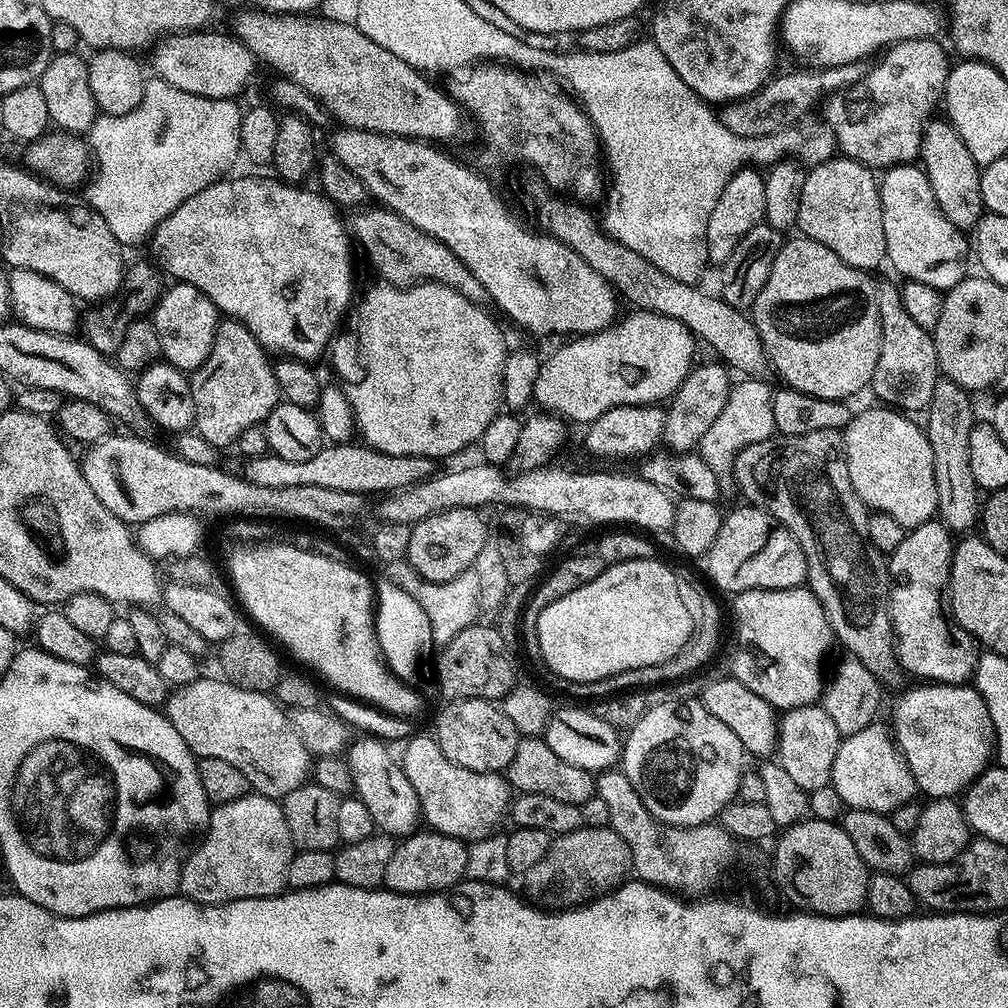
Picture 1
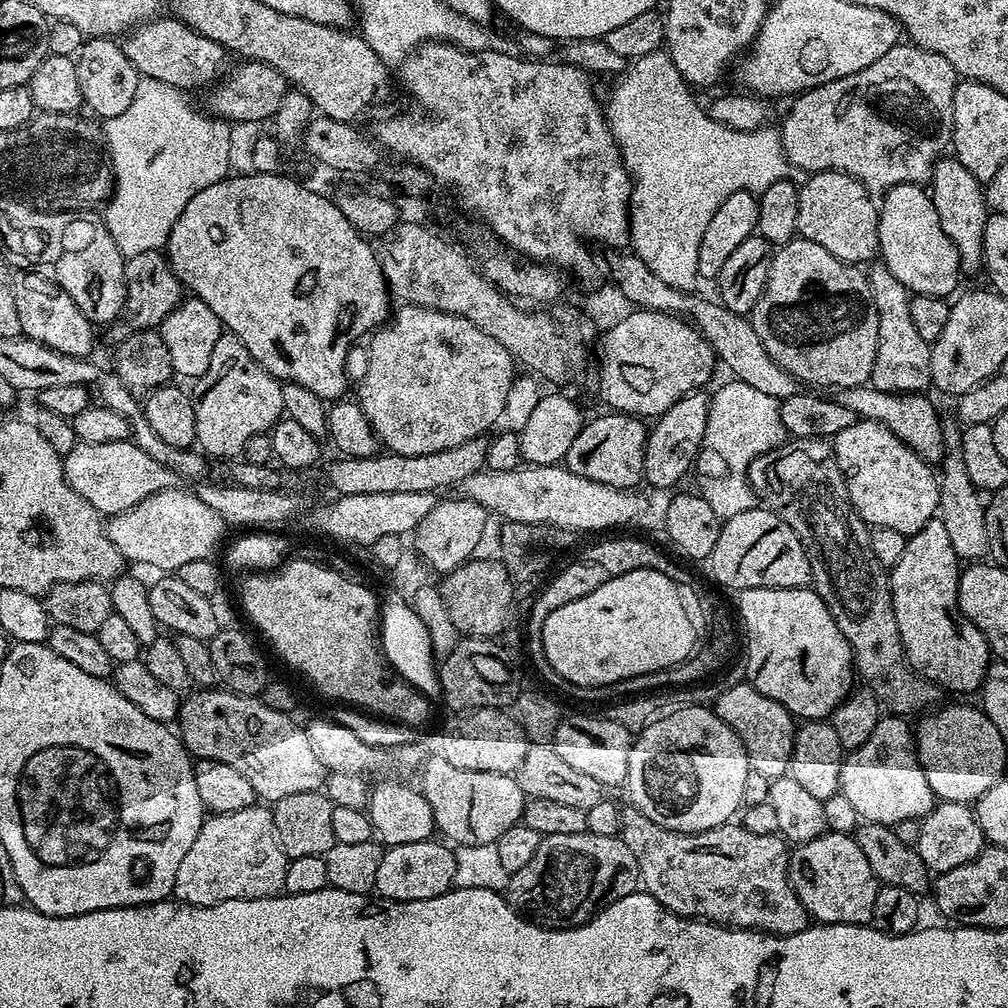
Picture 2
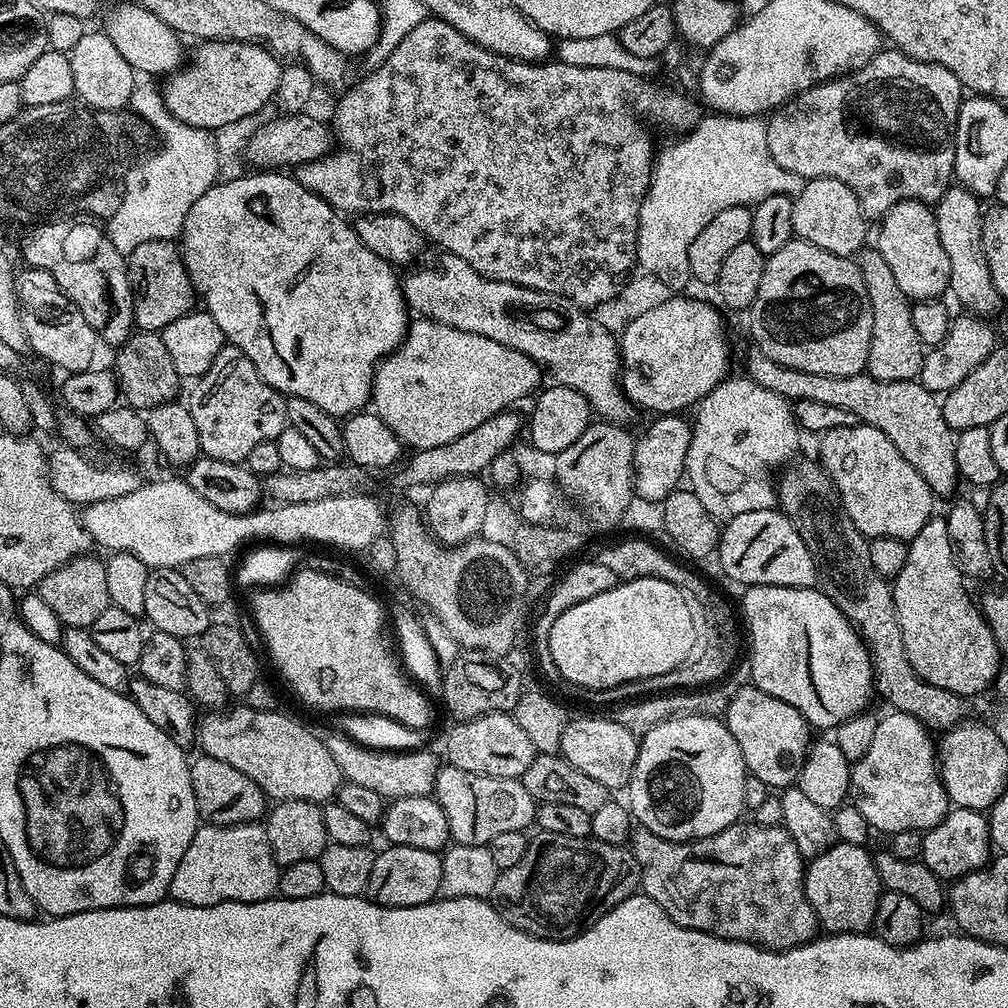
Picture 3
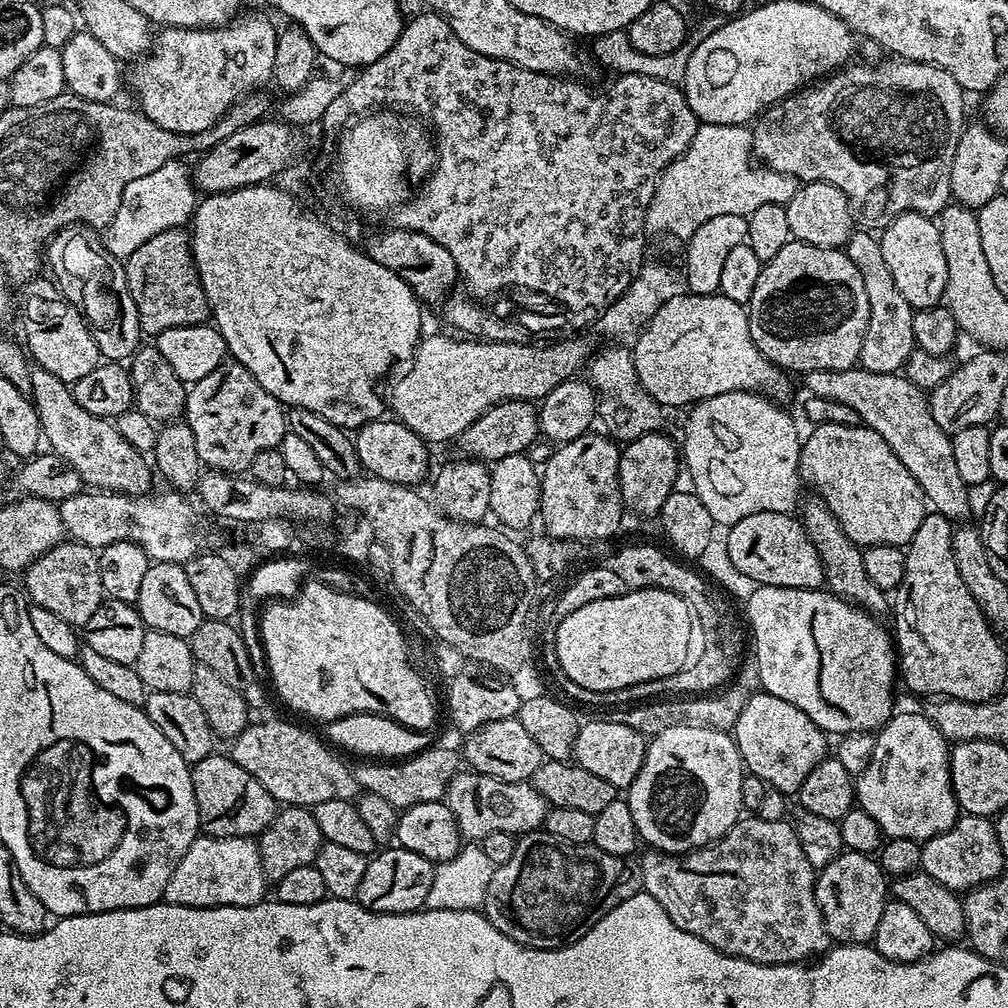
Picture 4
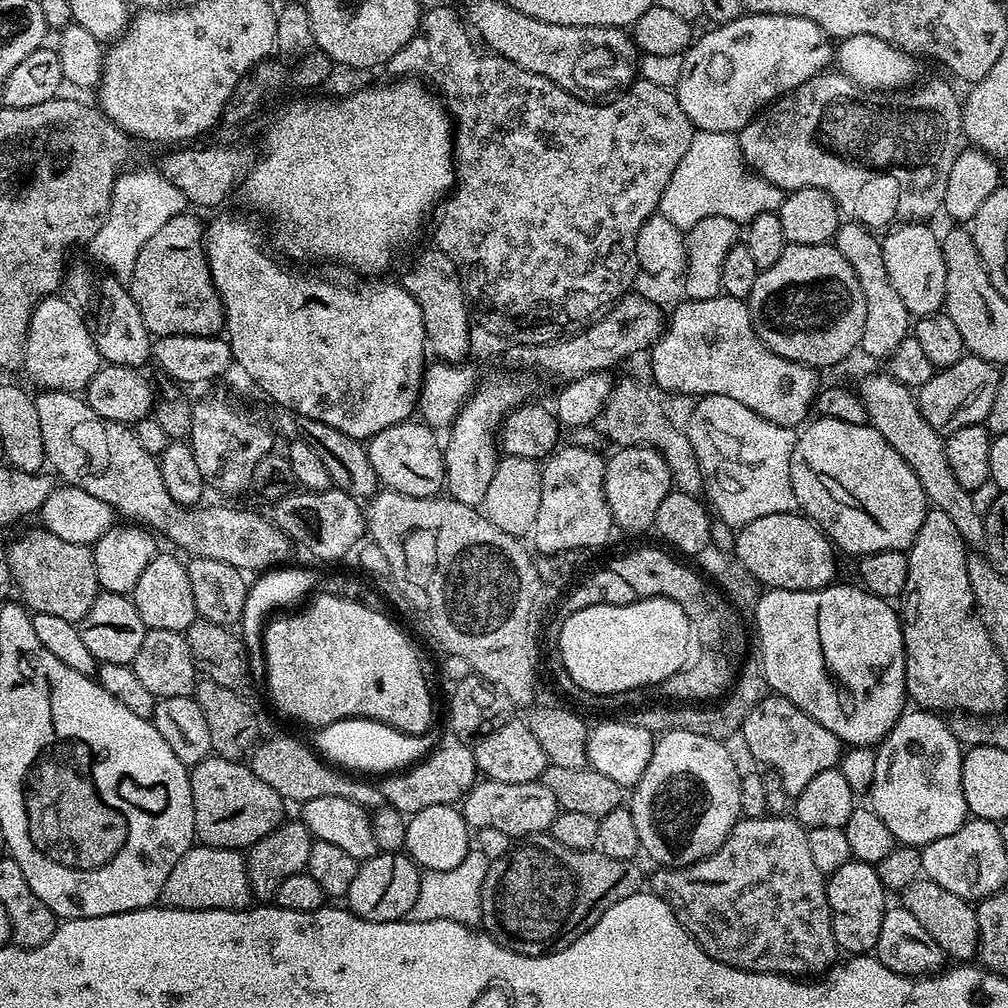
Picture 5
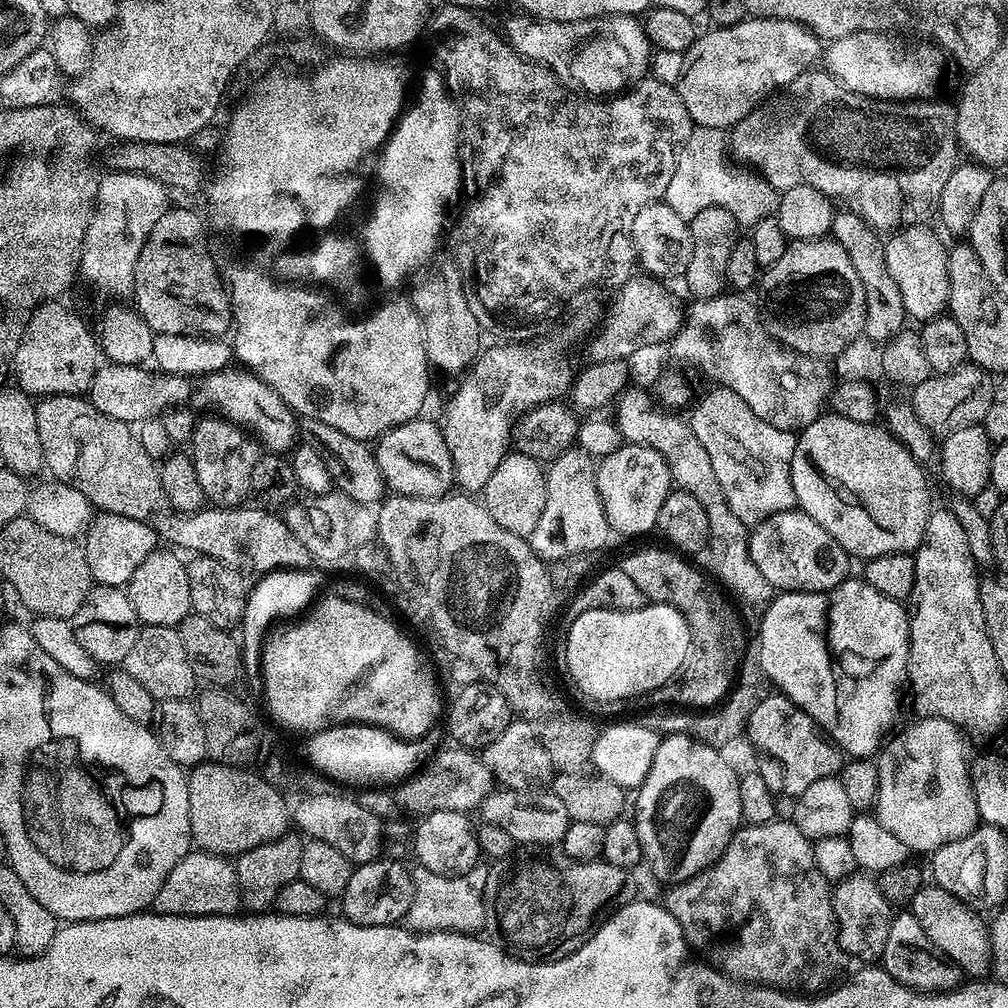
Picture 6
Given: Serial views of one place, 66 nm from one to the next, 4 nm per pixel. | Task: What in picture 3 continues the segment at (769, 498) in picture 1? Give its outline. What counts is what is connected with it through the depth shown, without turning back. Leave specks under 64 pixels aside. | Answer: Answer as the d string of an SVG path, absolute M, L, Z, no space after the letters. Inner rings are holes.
M812 460L789 463L778 480L778 508L798 530L802 542L810 550L816 563L822 590L838 606L838 610L853 624L868 647L872 660L874 692L889 705L889 709L918 718L929 730L947 730L969 719L965 697L945 688L926 682L910 666L906 646L902 642L902 630L898 626L898 614L892 597L892 585L870 562L869 537L863 536L850 522L840 501L840 493L832 483L824 465Z

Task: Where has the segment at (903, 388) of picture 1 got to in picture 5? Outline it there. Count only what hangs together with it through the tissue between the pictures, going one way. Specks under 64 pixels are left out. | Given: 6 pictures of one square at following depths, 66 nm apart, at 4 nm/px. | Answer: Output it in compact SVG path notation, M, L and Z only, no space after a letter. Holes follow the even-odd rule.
M844 222L836 231L834 247L840 251L842 258L846 258L846 262L850 262L858 278L858 286L862 286L862 294L866 298L866 326L864 337L860 339L860 348L866 355L883 361L892 355L900 343L909 339L910 313L906 310L902 298L898 298L898 290L894 290L894 282L890 282L890 274L886 274L886 258L881 237L865 224Z

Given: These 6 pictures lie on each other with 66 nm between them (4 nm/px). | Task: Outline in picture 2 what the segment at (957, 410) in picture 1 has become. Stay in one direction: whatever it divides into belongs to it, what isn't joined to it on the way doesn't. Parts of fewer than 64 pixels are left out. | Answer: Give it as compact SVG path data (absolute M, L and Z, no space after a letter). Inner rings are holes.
M950 422L944 424L944 458L938 464L940 482L938 518L950 534L950 546L954 546L954 554L958 559L962 562L980 562L988 555L985 501L982 499L980 489L974 486L974 482L970 482L970 474L966 474L960 449L960 433L959 427L955 428Z

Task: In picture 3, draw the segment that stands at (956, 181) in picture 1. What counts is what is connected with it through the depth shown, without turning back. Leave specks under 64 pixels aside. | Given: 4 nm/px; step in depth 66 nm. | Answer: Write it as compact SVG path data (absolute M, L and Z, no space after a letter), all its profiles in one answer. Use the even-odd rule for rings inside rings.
M949 186L942 198L934 205L938 238L942 242L942 250L946 250L946 258L950 258L950 282L948 287L951 295L956 295L965 304L969 313L985 318L1002 307L1000 292L994 286L990 266L984 249L984 218L985 209L980 209L981 197L975 196L970 190L959 186Z

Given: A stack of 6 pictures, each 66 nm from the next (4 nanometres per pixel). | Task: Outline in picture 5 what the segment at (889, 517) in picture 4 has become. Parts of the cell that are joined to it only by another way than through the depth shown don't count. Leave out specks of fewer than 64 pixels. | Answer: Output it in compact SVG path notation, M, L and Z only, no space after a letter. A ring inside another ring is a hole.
M829 416L814 420L805 423L802 428L804 433L801 431L797 435L790 462L790 478L799 511L817 525L841 553L849 552L853 558L870 552L911 548L930 507L918 474L871 424L842 422ZM812 480L820 484L820 492L812 492Z

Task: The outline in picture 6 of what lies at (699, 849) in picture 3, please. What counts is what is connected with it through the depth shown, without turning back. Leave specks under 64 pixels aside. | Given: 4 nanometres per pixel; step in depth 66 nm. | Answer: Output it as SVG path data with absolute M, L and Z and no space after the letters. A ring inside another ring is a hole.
M777 818L771 820L769 824L744 824L737 828L735 834L730 838L730 842L719 860L714 861L706 870L694 874L694 878L671 885L667 889L668 893L662 897L663 906L676 919L678 926L682 926L682 934L688 942L689 949L696 951L697 948L701 952L699 955L707 963L724 973L725 976L729 976L731 980L738 980L741 984L754 984L762 988L774 988L778 992L789 994L823 993L837 979L835 976L840 972L840 963L845 963L846 957L844 951L840 949L840 943L836 937L836 915L832 905L833 885L822 874L822 870L818 870L818 862L814 862L812 846L813 841L804 836L802 830L798 830L798 826L788 818L784 818L784 820Z

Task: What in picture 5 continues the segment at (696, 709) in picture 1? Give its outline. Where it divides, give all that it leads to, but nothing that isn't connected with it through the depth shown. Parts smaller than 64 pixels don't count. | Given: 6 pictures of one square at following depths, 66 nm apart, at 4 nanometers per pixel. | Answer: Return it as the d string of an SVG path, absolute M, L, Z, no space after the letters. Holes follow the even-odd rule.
M690 730L664 732L653 743L650 762L642 778L630 792L630 807L634 814L634 827L638 830L643 855L649 856L656 866L664 868L685 868L699 860L705 860L730 834L730 830L741 819L740 777L727 743L715 740Z

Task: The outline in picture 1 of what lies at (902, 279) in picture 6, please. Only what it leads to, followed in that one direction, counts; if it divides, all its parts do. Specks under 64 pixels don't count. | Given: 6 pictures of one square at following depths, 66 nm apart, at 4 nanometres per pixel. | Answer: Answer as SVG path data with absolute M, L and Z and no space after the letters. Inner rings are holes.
M915 163L897 165L883 173L879 181L880 201L882 202L882 230L886 234L886 260L893 264L904 275L905 281L926 282L926 286L934 286L941 290L953 288L965 279L964 263L970 260L970 240L963 231L953 227L934 198L934 190L930 186L928 176L923 167Z

